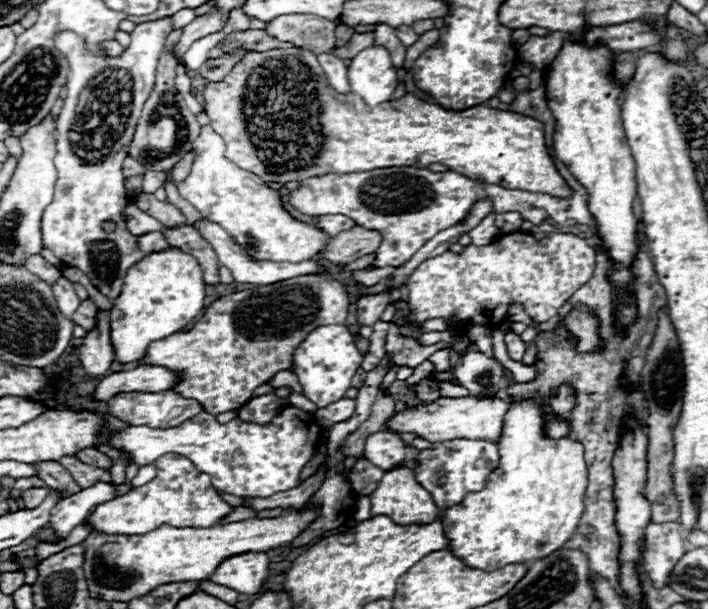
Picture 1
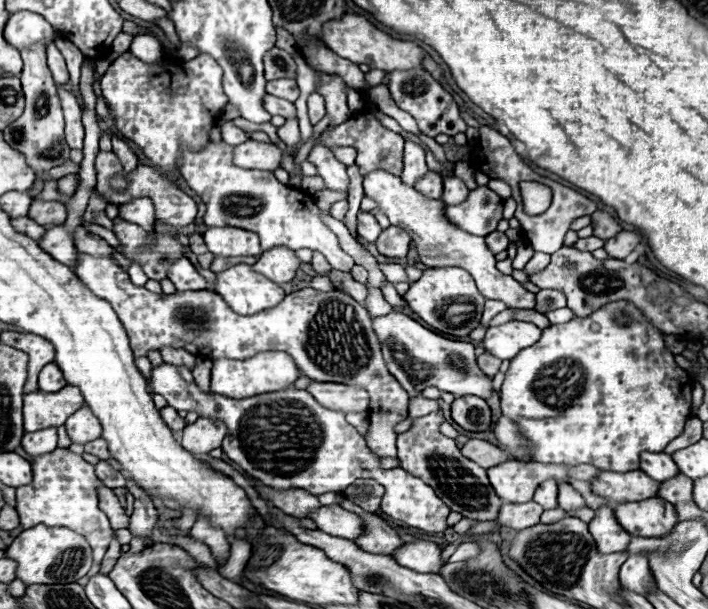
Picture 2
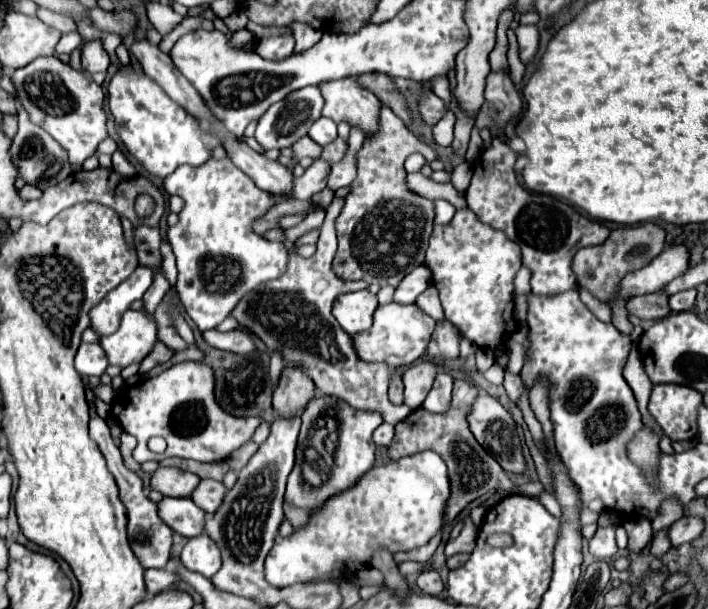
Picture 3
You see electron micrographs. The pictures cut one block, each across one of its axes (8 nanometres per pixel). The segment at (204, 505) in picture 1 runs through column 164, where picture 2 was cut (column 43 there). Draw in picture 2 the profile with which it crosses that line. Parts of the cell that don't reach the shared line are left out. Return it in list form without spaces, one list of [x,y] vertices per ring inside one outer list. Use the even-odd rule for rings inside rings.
[[[56,448],[50,454],[32,456],[34,480],[28,486],[20,486],[16,490],[18,500],[18,516],[20,526],[34,528],[38,524],[44,526],[68,526],[82,534],[94,550],[94,560],[102,562],[114,530],[106,518],[106,514],[98,508],[98,486],[100,480],[94,474],[94,466],[88,464],[82,456],[70,452],[68,448]]]

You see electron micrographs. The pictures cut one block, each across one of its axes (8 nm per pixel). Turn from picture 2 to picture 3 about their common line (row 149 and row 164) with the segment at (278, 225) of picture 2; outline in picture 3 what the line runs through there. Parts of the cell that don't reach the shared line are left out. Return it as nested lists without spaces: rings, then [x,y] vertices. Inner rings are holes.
[[[212,158],[208,160],[208,164],[202,166],[180,166],[172,176],[164,180],[164,190],[184,200],[184,208],[178,214],[176,226],[168,228],[168,242],[172,244],[178,268],[176,290],[186,314],[194,320],[200,332],[206,332],[216,328],[232,312],[244,292],[250,292],[252,288],[256,288],[256,284],[274,280],[276,276],[284,274],[288,262],[286,248],[280,242],[264,240],[250,228],[252,220],[262,216],[276,202],[276,196],[256,188],[256,184],[252,184],[252,178],[236,168],[230,158]]]

